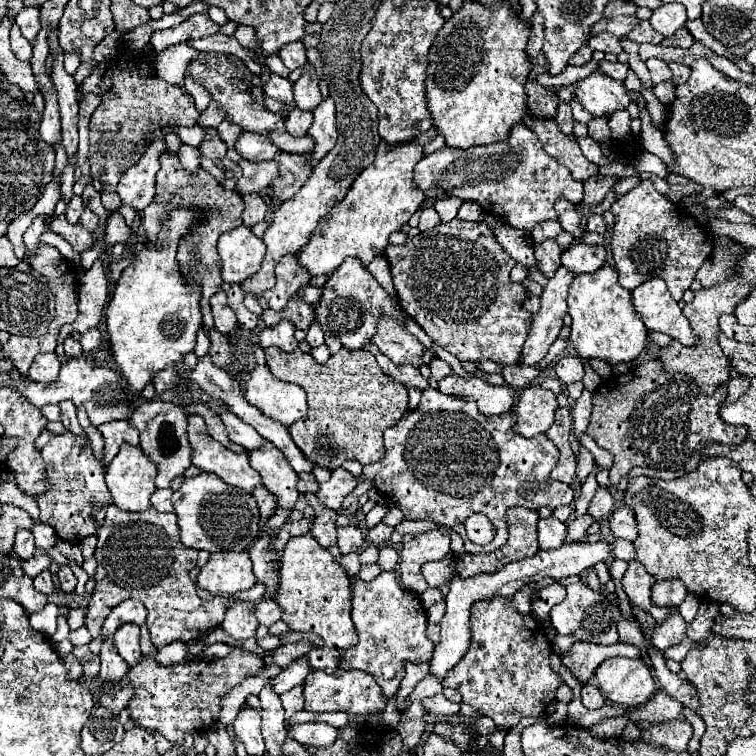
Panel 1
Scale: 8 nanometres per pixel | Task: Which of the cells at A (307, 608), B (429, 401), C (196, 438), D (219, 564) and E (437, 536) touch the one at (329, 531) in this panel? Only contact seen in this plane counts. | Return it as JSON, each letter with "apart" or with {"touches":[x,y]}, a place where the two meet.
{"A":{"touches":[317,541]},"B":{"touches":[324,504]},"C":"apart","D":"apart","E":"apart"}

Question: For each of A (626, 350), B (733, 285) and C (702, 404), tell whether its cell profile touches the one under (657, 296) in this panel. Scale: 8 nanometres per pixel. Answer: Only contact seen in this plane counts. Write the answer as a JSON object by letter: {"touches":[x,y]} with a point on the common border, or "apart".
{"A":{"touches":[636,313]},"B":{"touches":[692,331]},"C":"apart"}

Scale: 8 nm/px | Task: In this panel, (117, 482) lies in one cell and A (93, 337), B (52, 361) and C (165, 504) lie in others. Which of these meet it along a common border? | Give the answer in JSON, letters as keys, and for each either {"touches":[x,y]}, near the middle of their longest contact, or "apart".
{"A":"apart","B":"apart","C":{"touches":[150,497]}}

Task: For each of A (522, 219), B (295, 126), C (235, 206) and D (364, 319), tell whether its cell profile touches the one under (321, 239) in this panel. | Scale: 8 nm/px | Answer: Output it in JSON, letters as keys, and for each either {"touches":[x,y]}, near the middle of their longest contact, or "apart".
{"A":{"touches":[415,180]},"B":"apart","C":"apart","D":{"touches":[344,262]}}

